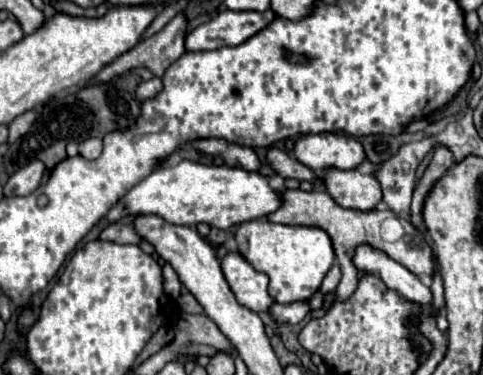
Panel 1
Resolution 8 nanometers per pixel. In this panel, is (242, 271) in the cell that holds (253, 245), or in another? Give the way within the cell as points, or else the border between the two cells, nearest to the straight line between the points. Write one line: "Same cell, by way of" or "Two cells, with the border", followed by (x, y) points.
Two cells, with the border (235, 249), (257, 271), (267, 275), (268, 294), (274, 302)

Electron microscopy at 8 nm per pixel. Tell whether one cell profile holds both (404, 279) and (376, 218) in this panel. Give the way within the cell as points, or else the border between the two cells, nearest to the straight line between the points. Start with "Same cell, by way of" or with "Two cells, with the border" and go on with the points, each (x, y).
Two cells, with the border (358, 272), (353, 265), (355, 249), (359, 245), (369, 244), (384, 251), (391, 259), (401, 263), (403, 267), (407, 267), (411, 273), (421, 277)

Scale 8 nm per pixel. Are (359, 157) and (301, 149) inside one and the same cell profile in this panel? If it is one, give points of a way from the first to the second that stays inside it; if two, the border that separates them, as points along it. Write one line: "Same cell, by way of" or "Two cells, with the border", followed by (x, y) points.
Same cell, by way of (345, 152), (334, 146), (313, 159)

